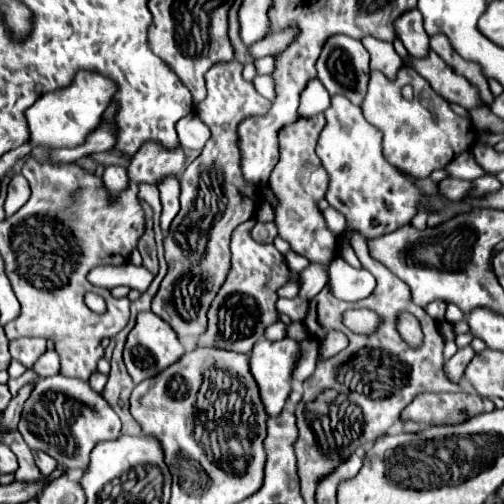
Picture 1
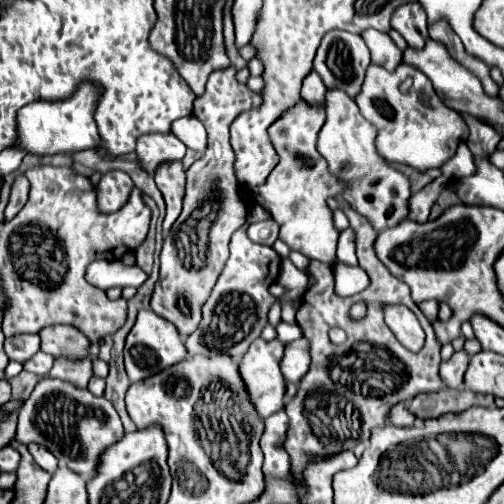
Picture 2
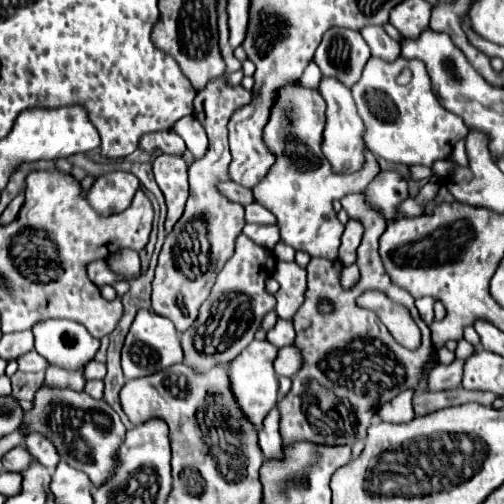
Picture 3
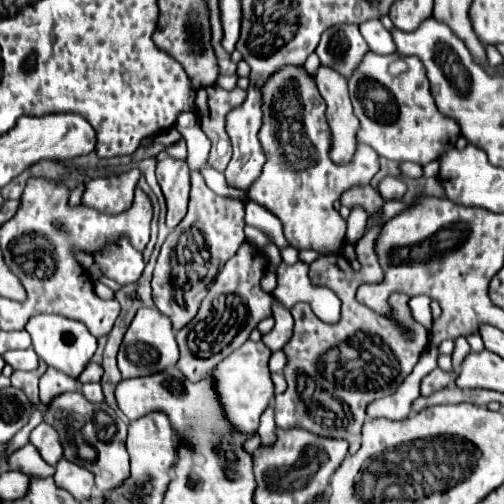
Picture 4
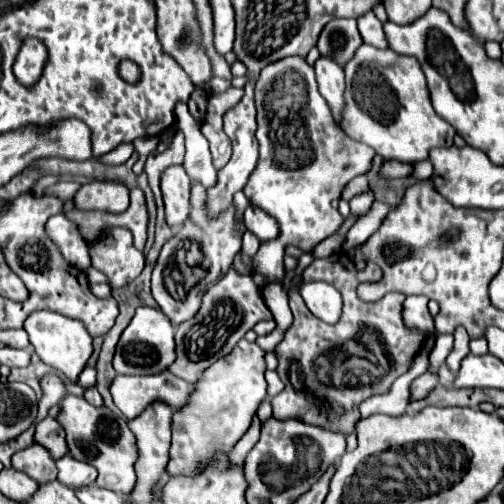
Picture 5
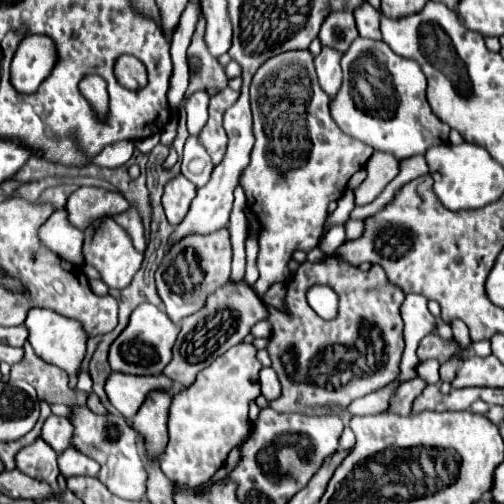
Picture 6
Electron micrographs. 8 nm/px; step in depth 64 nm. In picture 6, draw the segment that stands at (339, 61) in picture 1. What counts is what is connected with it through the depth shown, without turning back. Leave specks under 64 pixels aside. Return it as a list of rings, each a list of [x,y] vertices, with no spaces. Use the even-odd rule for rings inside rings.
[[[332,12],[332,16],[324,20],[318,38],[322,46],[334,48],[336,52],[346,54],[350,44],[358,38],[354,16],[350,12]]]

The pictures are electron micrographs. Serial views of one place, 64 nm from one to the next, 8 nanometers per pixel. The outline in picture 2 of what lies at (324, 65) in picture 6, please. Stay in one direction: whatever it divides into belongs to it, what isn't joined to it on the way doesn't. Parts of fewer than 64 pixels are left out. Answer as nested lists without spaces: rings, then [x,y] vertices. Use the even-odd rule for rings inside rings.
[[[328,90],[326,124],[318,136],[318,152],[326,158],[330,172],[344,184],[344,190],[336,196],[336,200],[348,204],[352,210],[364,216],[376,232],[382,232],[408,218],[410,180],[380,158],[374,140],[376,128],[360,114],[356,102],[340,90]]]

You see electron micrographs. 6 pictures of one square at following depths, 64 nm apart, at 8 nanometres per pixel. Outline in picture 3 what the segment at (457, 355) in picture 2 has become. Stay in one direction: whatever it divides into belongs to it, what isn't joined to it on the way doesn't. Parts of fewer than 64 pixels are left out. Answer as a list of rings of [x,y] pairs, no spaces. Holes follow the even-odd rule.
[[[456,358],[452,364],[438,364],[432,374],[430,374],[430,390],[448,390],[456,388],[462,382],[462,370],[464,370],[464,360]]]

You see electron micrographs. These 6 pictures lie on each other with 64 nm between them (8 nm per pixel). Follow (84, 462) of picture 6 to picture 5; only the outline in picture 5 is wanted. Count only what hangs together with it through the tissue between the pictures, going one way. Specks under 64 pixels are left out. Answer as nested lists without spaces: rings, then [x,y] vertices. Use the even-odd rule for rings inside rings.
[[[62,456],[60,460],[56,460],[58,466],[58,482],[62,482],[64,486],[78,490],[78,488],[86,488],[90,484],[94,484],[96,480],[96,470],[92,470],[90,464],[72,460],[72,456]]]

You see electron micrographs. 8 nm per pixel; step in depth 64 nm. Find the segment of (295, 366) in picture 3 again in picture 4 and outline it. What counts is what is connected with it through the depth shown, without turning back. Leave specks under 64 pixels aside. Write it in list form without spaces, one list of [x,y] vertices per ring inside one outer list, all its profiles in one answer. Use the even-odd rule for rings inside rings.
[[[282,350],[272,354],[272,360],[270,360],[270,370],[272,372],[282,372],[286,368],[286,364],[288,364],[288,358],[286,358],[286,354]]]

